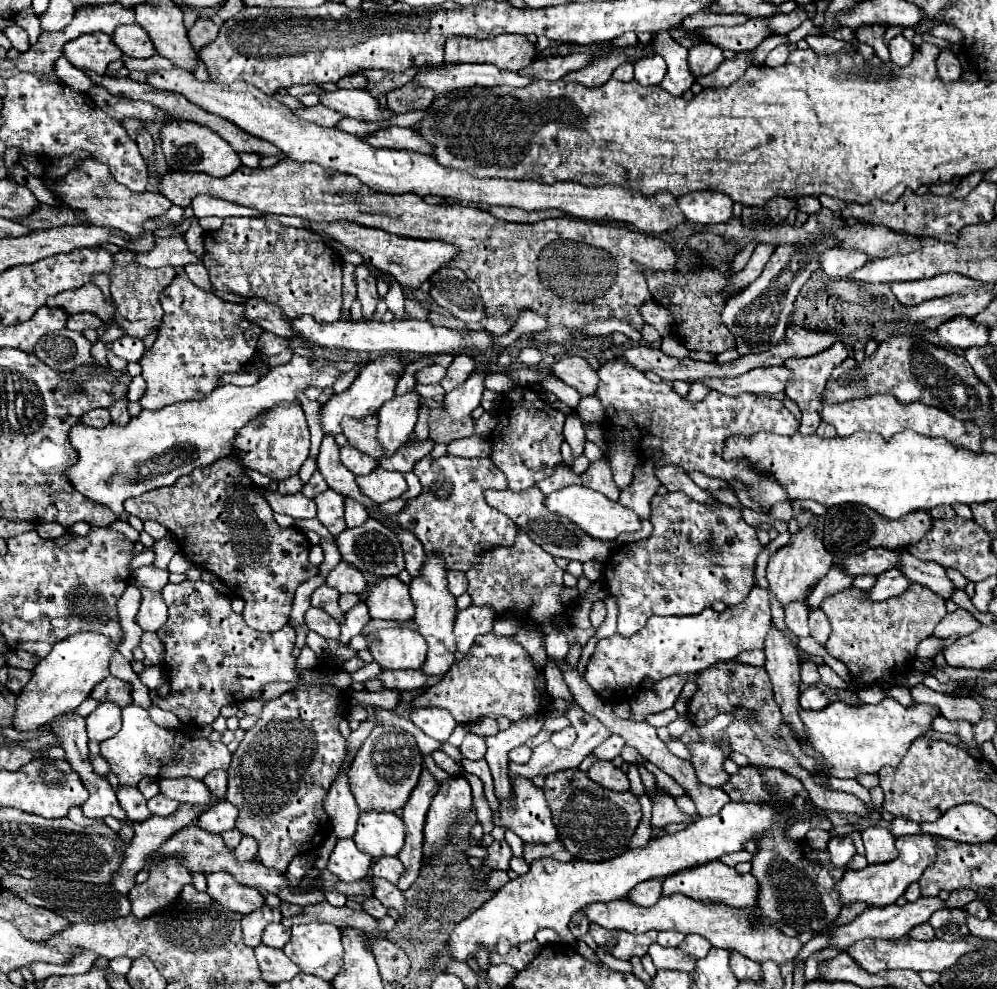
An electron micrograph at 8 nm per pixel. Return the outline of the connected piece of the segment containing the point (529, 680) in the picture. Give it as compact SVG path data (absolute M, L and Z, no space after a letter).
M487 633L477 637L473 649L461 661L457 661L437 685L425 689L411 703L397 705L393 713L397 717L409 719L411 709L415 707L443 707L457 723L473 723L479 717L497 719L499 715L517 721L535 713L535 689L545 695L547 709L549 703L543 669L533 665L527 651L517 641L513 641L513 637L495 637L493 633Z

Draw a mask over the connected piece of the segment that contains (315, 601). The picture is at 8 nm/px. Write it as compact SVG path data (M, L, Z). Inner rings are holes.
M321 585L313 591L311 595L311 605L313 607L321 607L325 609L327 613L333 613L333 617L337 617L337 621L343 621L343 613L337 605L337 599L339 599L339 591L329 587L329 585Z

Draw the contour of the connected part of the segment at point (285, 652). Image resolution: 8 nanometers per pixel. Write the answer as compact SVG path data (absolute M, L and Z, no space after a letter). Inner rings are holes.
M185 579L179 585L167 583L161 591L167 607L169 619L157 631L159 639L165 647L165 675L169 677L171 695L157 699L161 709L173 711L181 723L197 723L197 725L211 725L219 717L219 709L223 705L235 705L247 699L259 699L263 695L263 687L269 683L291 683L299 679L297 673L297 659L293 657L295 647L295 629L285 625L273 633L253 631L243 615L231 609L231 599L217 593L211 583L205 581L189 581Z

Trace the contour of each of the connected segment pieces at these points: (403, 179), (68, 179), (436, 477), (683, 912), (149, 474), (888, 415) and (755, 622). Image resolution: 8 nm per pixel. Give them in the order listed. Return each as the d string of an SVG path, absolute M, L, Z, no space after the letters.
M185 69L171 71L155 71L147 75L147 83L151 87L179 93L189 99L193 105L225 117L227 121L241 127L245 133L251 133L259 139L265 139L279 147L289 159L299 163L317 163L325 169L335 169L347 175L355 175L363 185L375 189L379 193L417 193L439 195L447 199L455 199L461 203L475 205L505 205L519 207L525 211L543 211L543 209L561 209L565 215L579 217L585 221L597 223L631 223L633 227L645 233L665 233L685 221L685 215L677 207L677 197L663 191L659 195L643 197L633 191L625 191L617 185L605 187L585 187L579 183L553 183L545 185L539 181L509 181L509 179L479 179L461 169L447 169L435 161L431 155L421 155L415 151L397 151L397 149L377 149L365 143L363 139L345 133L337 127L321 127L311 121L299 119L287 105L275 99L275 95L267 95L259 91L255 85L247 81L233 81L229 85L217 81L199 81L193 73Z
M85 159L77 167L73 167L63 179L55 183L53 191L59 195L59 199L65 205L83 211L87 215L87 223L109 227L109 229L119 229L127 233L129 239L137 239L143 235L145 219L163 215L171 207L171 201L163 197L161 193L149 193L149 191L133 193L127 187L117 185L113 179L109 179L107 165L101 165L99 161L91 161L91 159Z
M449 455L439 457L439 459L423 457L421 461L415 463L413 473L419 477L423 491L419 497L409 499L407 507L393 519L397 519L399 525L405 525L405 529L413 531L417 535L417 539L423 543L427 553L441 551L441 555L447 561L447 569L467 571L469 565L473 565L473 561L477 561L477 557L481 557L481 553L485 549L513 543L517 525L505 513L489 507L483 497L483 493L487 489L505 489L507 487L505 475L489 459L461 459L461 457L449 457Z
M667 895L661 897L655 905L651 907L641 907L629 899L621 901L609 901L605 905L587 905L581 909L581 915L587 917L591 923L597 923L605 929L621 929L629 933L647 933L647 931L679 931L685 935L701 935L705 937L713 947L727 949L727 951L737 951L745 955L751 961L765 963L765 961L775 961L777 965L783 965L787 961L793 961L803 943L793 937L785 937L775 925L773 929L749 929L743 921L737 921L737 913L733 909L721 909L715 905L705 905L703 901L693 901L685 895Z
M293 355L289 363L271 367L269 373L261 375L251 387L223 385L197 401L173 403L159 411L141 411L127 427L113 423L105 429L75 425L69 439L79 453L79 461L67 469L67 477L87 499L109 507L121 519L125 499L149 489L173 485L181 475L189 475L197 467L209 467L221 457L233 455L235 437L249 421L263 417L281 403L295 403L297 393L307 387L333 387L341 375L343 371L333 363L315 367L315 357Z
M871 395L871 397L861 397L861 399L849 399L843 403L823 403L823 409L819 411L821 419L829 425L833 425L837 429L837 435L845 437L845 435L853 435L857 431L867 431L867 433L879 433L885 439L889 439L891 435L905 431L905 429L913 429L921 435L927 437L943 437L949 443L953 443L953 447L957 449L969 449L979 453L981 451L981 429L971 423L971 421L959 421L953 415L945 413L943 409L937 407L929 407L923 405L921 401L913 401L913 403L899 403L893 395Z
M757 587L745 601L727 607L723 613L703 609L703 613L687 617L653 615L647 619L647 625L631 637L621 637L615 633L613 637L601 639L595 653L589 657L585 679L603 699L625 697L625 693L637 689L643 679L661 681L671 675L703 671L717 661L737 657L741 651L763 651L769 631L769 593L767 589Z

